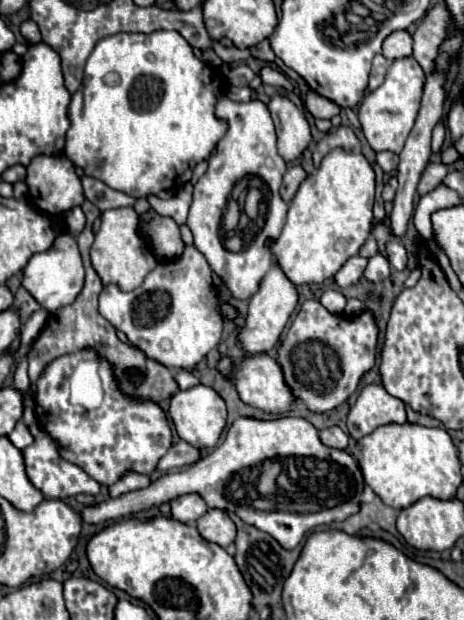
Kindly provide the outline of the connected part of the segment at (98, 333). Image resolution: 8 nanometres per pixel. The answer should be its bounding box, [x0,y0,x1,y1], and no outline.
[28,201,180,403]

